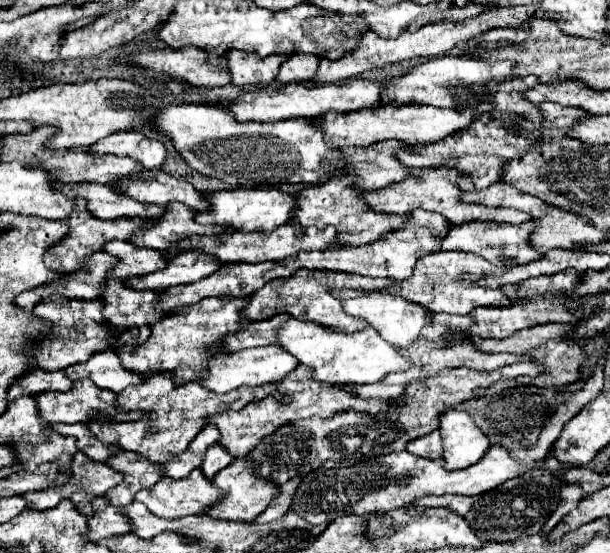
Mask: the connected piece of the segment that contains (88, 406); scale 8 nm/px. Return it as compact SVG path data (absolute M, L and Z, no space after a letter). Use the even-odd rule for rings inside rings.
M80 380L74 384L74 390L58 392L58 394L38 394L38 408L42 410L42 418L48 422L84 422L88 416L110 414L114 420L140 420L144 412L120 412L116 408L116 394L110 390L102 390L94 386L90 380Z

